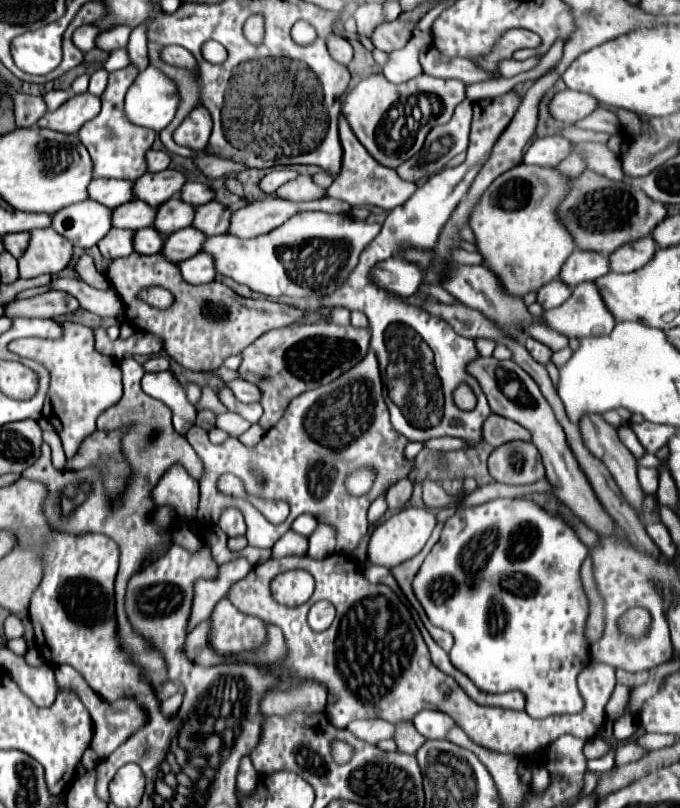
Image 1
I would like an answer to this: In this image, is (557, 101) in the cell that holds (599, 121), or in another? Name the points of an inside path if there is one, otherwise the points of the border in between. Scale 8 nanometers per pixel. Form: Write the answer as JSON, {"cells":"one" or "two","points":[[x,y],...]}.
{"cells":"two","points":[[576,125],[576,122],[579,122],[580,120],[583,120],[584,118],[591,116],[592,112],[595,112],[596,108],[599,108],[599,106]]}

